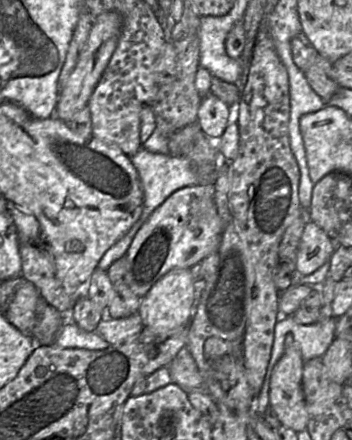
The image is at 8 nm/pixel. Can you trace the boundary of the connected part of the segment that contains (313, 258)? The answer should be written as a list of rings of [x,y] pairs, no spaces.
[[[315,222],[307,223],[297,250],[297,275],[307,276],[314,273],[331,258],[333,252],[328,234]]]

